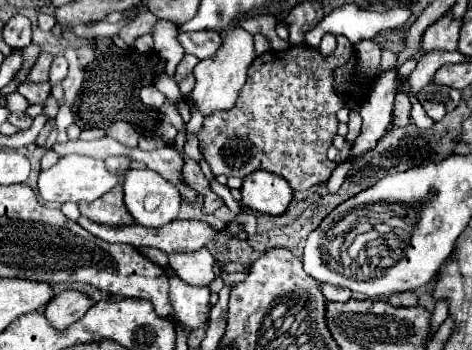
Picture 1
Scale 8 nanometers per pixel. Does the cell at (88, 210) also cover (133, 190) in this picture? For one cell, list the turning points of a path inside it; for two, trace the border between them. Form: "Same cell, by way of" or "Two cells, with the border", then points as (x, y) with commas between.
Two cells, with the border (122, 185), (123, 202), (126, 206), (126, 209), (128, 209), (128, 211), (130, 212), (130, 215), (132, 215), (132, 217), (134, 218), (135, 224)

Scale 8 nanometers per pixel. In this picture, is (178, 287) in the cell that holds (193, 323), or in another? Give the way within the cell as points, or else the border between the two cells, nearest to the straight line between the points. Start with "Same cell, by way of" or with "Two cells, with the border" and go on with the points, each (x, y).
Same cell, by way of (186, 305)

